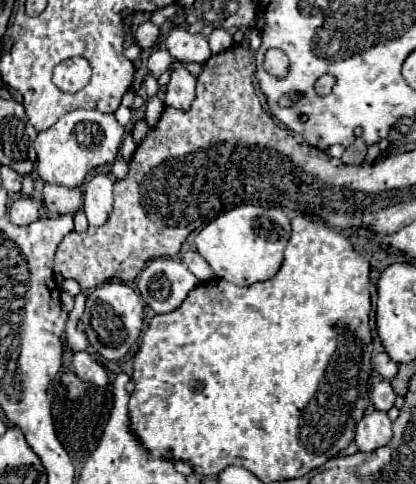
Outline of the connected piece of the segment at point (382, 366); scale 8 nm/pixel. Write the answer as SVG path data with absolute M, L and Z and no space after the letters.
M377 353L373 357L373 367L385 377L385 379L393 379L397 375L397 363L389 359L387 353Z

